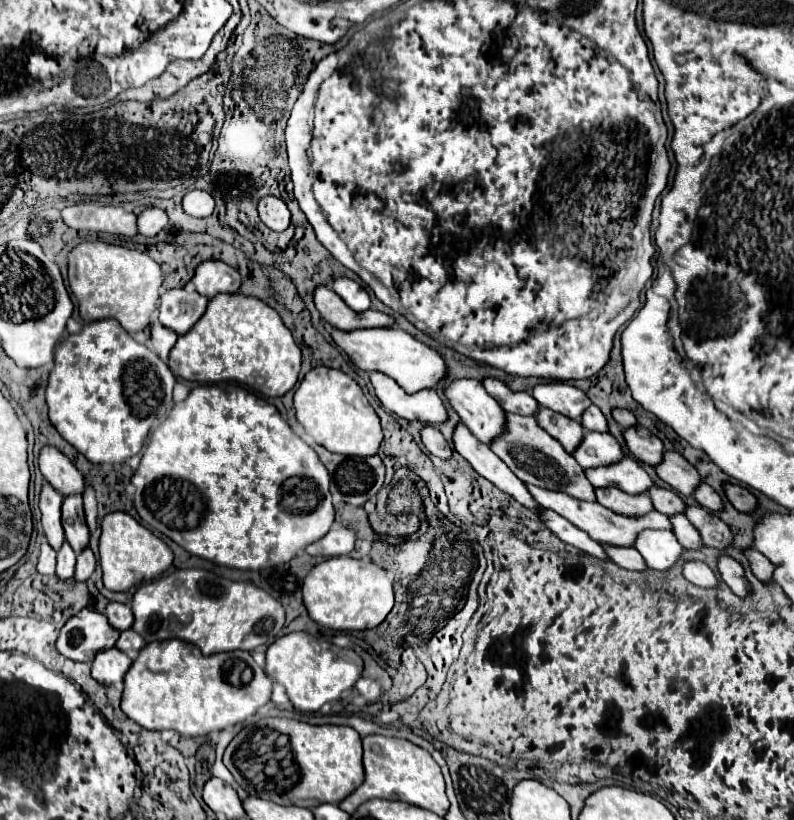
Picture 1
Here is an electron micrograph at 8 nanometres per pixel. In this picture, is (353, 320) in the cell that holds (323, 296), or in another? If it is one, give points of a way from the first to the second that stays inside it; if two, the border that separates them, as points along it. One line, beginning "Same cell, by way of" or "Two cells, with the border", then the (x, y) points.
Same cell, by way of (337, 313)

